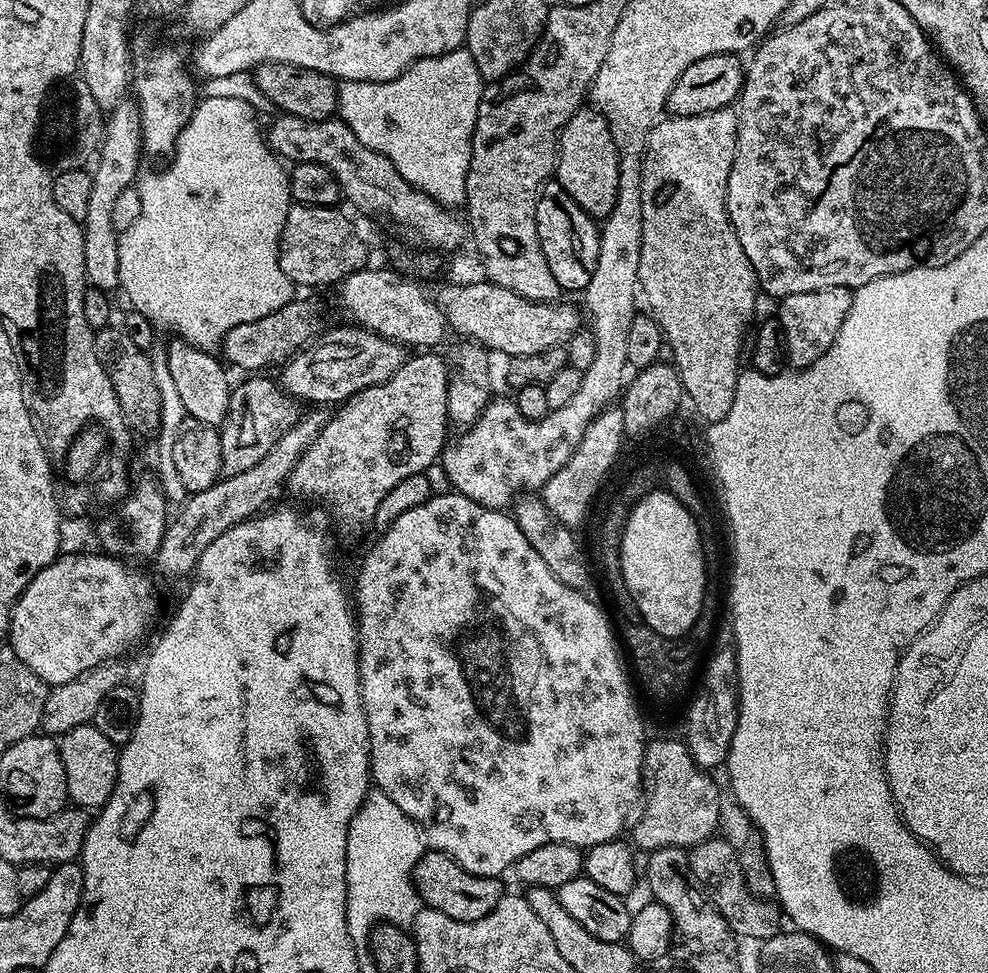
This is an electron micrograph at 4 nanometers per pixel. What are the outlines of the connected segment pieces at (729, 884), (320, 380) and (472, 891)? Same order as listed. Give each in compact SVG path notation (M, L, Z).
M728 838L720 839L704 840L690 849L687 875L693 881L701 880L704 883L711 907L720 911L722 918L726 918L726 922L737 937L744 939L745 936L748 940L756 940L755 942L769 940L771 936L775 936L777 932L781 931L781 909L772 900L760 900L758 897L752 896L743 880L743 874L740 872L739 863L736 860L736 851L732 848L731 841Z
M347 327L332 328L329 332L322 333L321 336L319 333L315 339L305 344L299 352L296 352L287 360L282 368L284 373L278 376L279 383L285 392L295 396L297 401L305 402L304 400L309 400L312 403L309 405L312 406L325 406L324 404L336 406L370 386L378 386L382 382L386 382L404 365L406 359L405 345L398 343L397 340L368 332L365 328Z
M435 850L425 851L424 857L416 864L412 871L412 883L416 885L416 892L427 907L446 914L446 918L454 918L458 922L474 922L478 918L486 918L494 906L506 894L506 888L494 876L475 876L459 864L452 857Z

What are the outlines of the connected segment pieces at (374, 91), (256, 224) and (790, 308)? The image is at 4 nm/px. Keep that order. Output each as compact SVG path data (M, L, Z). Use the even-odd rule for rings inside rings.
M461 46L453 52L447 52L441 56L428 56L424 60L417 60L401 76L393 80L384 82L343 81L338 88L338 116L346 126L350 126L350 130L354 130L354 134L358 134L358 142L362 142L366 146L370 146L370 150L390 158L394 170L398 170L398 174L402 174L402 178L406 178L406 182L410 182L418 190L422 190L427 196L434 198L439 204L443 204L445 208L456 210L464 204L466 198L466 174L470 170L471 136L475 133L476 106L479 103L479 94L484 87L478 66L474 66L474 58L468 52L467 47Z
M208 96L197 103L192 117L186 122L178 142L176 151L172 153L168 164L161 172L148 172L139 177L138 187L142 198L142 212L138 214L138 220L125 232L119 233L120 245L118 246L118 278L119 291L128 295L128 300L135 311L141 312L148 317L153 325L169 324L173 333L178 334L179 339L187 340L190 344L204 351L211 351L221 343L222 337L234 326L242 322L254 322L258 318L266 318L274 310L293 303L294 285L286 274L282 274L280 265L280 235L286 222L288 209L294 201L290 182L288 181L289 169L282 163L281 157L275 155L268 147L268 141L262 135L262 128L259 128L252 119L256 112L240 96Z
M830 286L806 294L790 294L779 301L778 319L786 334L787 363L793 369L809 368L826 354L826 350L830 350L834 338L838 338L838 330L842 330L842 322L846 322L846 314L850 314L852 294L851 288Z

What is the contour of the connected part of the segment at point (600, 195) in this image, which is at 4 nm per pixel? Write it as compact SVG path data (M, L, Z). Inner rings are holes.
M582 106L560 132L554 180L588 216L603 218L614 210L618 198L618 154L606 118L595 108Z

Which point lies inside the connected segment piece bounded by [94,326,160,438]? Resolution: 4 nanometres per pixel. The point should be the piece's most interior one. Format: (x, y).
(129, 367)

